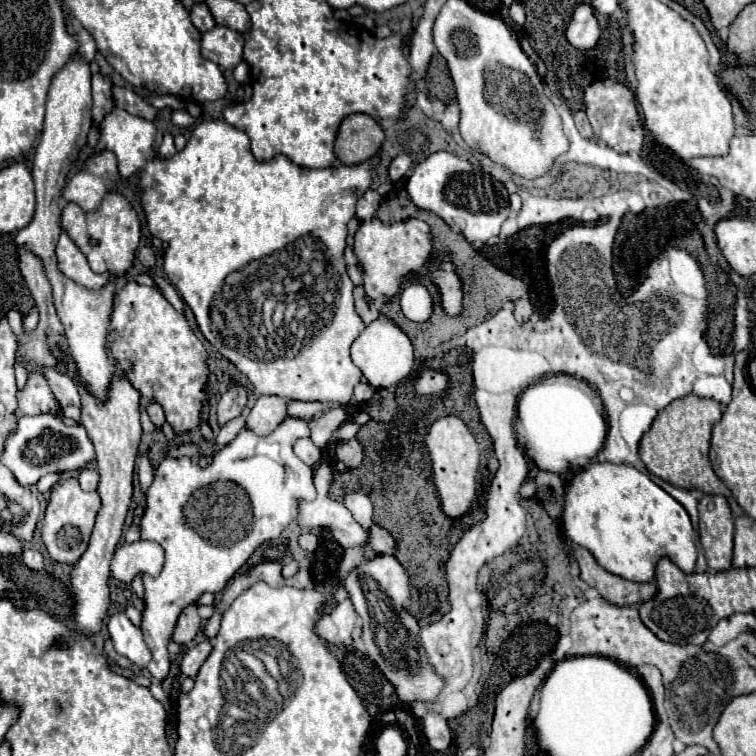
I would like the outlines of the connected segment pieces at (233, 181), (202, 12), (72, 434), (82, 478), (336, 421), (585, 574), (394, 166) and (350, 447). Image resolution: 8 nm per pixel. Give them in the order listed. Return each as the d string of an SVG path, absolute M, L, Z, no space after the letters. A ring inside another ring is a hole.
M117 106L103 118L99 130L101 138L95 152L109 150L117 156L119 178L129 180L135 174L141 174L137 192L149 232L161 238L167 246L163 270L169 282L193 310L207 342L233 362L253 386L241 416L221 428L217 446L223 448L245 428L247 414L263 394L275 394L285 400L349 404L353 388L363 376L351 362L349 348L363 332L365 324L353 306L355 284L347 276L343 254L347 224L355 216L357 200L371 186L373 170L381 162L379 154L357 166L337 164L321 170L297 166L285 156L257 162L251 154L245 132L223 120L205 120L197 124L181 152L163 160L155 152L153 122L133 116ZM277 304L285 306L281 328L271 326L267 318L273 316ZM259 318L267 322L267 328L259 328Z
M195 4L191 10L191 22L195 24L195 28L203 34L215 28L215 20L209 12L209 8L205 8L205 4Z
M53 414L25 416L17 422L17 432L9 436L1 462L15 474L19 484L33 486L49 472L75 472L93 460L93 442L83 426L65 426Z
M83 468L79 472L79 484L81 484L83 490L95 490L97 488L97 480L99 480L99 476L97 476L95 468Z
M337 406L337 408L331 408L329 412L321 414L317 420L313 418L309 424L311 424L311 440L317 444L317 436L321 440L321 444L325 444L325 438L329 438L329 434L339 428L345 420L349 418L347 410L343 406Z
M575 548L573 550L575 560L579 562L581 568L581 578L599 590L599 594L609 600L611 604L617 606L639 606L645 600L651 600L657 594L657 584L647 582L647 584L637 584L629 582L621 576L615 576L607 570L603 570L595 558L591 556L589 550L585 548Z
M399 154L393 162L391 162L391 166L389 166L389 178L393 180L393 182L397 182L397 180L401 180L405 174L407 174L407 170L411 168L411 158L407 156L407 154Z
M353 438L349 442L341 442L335 446L335 468L339 472L345 472L345 470L351 470L351 468L357 468L363 460L363 448L361 444Z

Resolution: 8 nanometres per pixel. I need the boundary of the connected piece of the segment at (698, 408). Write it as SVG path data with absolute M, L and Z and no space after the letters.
M693 394L673 400L667 408L663 408L657 414L651 428L643 434L639 442L639 456L653 476L659 476L661 480L677 488L699 490L703 494L719 494L729 500L733 512L739 512L739 506L733 500L729 488L715 476L709 462L711 430L719 420L721 420L721 406L715 400L697 398Z

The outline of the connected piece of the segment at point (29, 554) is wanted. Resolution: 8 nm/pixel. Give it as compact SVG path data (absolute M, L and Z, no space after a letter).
M27 548L27 550L23 552L21 560L23 560L23 564L25 564L27 568L31 568L31 570L35 570L35 572L43 570L43 556L41 556L39 550L31 550L31 548Z

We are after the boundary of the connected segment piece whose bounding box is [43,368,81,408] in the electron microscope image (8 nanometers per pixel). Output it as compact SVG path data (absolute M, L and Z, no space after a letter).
M43 368L43 374L45 374L45 378L47 378L47 382L49 382L49 386L51 386L51 390L61 406L73 404L73 406L81 408L79 390L69 376L63 376L59 372L49 372L49 368Z

